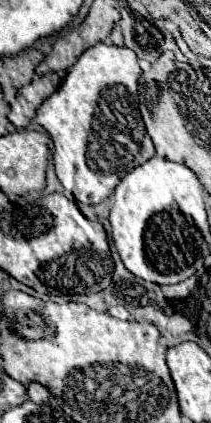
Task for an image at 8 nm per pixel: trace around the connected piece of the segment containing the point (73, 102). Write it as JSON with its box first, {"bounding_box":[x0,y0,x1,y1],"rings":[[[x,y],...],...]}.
{"bounding_box":[35,44,155,264],"rings":[[[97,44],[79,56],[79,60],[69,68],[61,88],[41,104],[35,116],[35,120],[49,132],[55,144],[53,162],[57,178],[61,180],[63,188],[71,192],[77,200],[87,198],[89,204],[77,201],[76,204],[85,217],[88,212],[91,217],[92,212],[96,213],[97,219],[103,224],[108,234],[114,264],[115,258],[121,258],[113,245],[109,222],[110,208],[105,208],[105,203],[127,172],[155,156],[155,146],[139,114],[139,74],[141,68],[133,50]]]}

